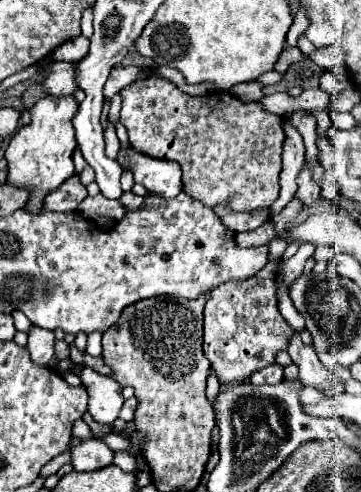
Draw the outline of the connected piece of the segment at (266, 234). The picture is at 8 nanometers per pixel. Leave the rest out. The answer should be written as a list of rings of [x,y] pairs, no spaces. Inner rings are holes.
[[[265,222],[265,226],[257,228],[257,230],[251,230],[251,232],[245,232],[245,234],[237,234],[235,240],[237,240],[237,246],[239,248],[249,248],[249,246],[269,246],[269,242],[273,238],[277,238],[279,234],[275,232],[275,226],[273,222]]]

